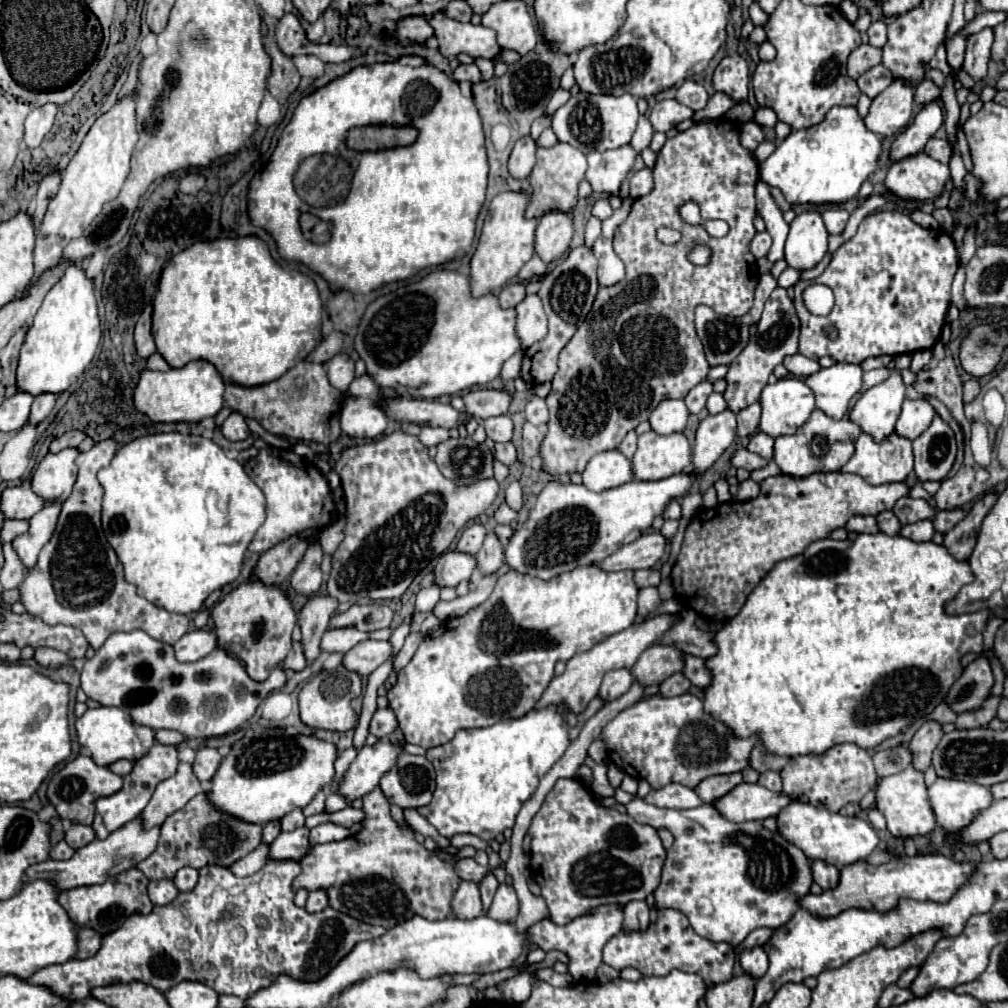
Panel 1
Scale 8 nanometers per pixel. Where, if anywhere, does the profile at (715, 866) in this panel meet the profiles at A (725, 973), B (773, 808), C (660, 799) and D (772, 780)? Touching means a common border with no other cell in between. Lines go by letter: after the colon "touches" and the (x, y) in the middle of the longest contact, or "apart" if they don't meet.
A: touches (695, 930)
B: touches (733, 820)
C: touches (670, 807)
D: apart

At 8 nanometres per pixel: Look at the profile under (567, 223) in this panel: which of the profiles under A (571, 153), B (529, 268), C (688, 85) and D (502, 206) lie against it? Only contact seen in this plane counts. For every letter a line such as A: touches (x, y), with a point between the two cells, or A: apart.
A: touches (557, 209)
B: touches (543, 259)
C: apart
D: touches (534, 237)

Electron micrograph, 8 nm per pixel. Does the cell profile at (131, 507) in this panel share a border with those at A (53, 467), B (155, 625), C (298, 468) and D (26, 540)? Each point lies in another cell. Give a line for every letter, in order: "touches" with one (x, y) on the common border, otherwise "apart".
A: apart
B: touches (134, 583)
C: touches (264, 505)
D: apart

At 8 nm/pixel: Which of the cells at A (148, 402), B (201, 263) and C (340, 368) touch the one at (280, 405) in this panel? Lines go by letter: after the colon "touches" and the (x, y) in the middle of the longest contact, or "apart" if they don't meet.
A: touches (224, 394)
B: touches (268, 381)
C: touches (331, 383)

